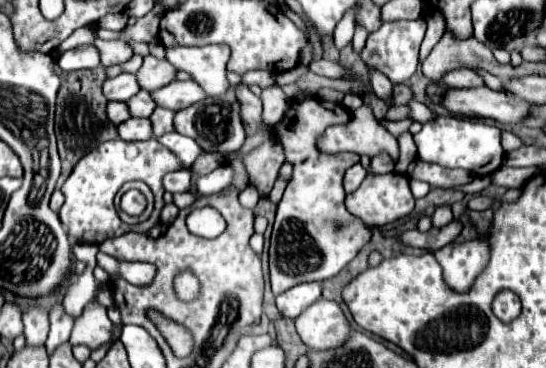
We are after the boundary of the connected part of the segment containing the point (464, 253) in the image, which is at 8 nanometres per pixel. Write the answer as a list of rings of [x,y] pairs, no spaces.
[[[484,240],[448,244],[432,252],[444,270],[446,284],[472,284],[476,272],[488,262],[488,246]]]

